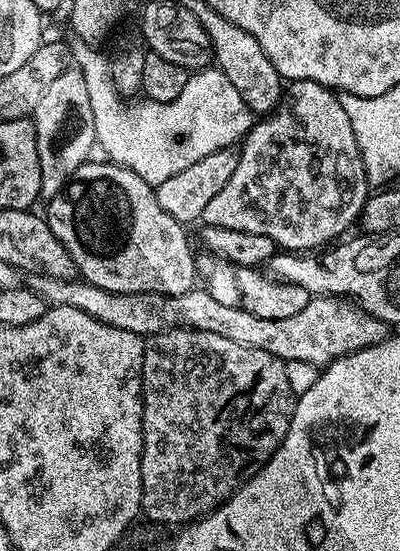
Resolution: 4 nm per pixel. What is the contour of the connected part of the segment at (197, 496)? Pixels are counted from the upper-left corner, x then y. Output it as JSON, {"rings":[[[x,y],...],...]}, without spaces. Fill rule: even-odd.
{"rings":[[[172,328],[149,336],[144,342],[144,365],[142,366],[142,460],[140,477],[142,478],[142,510],[154,523],[178,523],[189,525],[195,519],[210,514],[233,497],[276,453],[288,433],[292,413],[296,402],[296,390],[290,384],[290,371],[285,359],[276,357],[264,349],[252,349],[248,345],[239,345],[237,341],[228,341],[228,337],[219,337],[216,333],[191,331],[188,328]]]}

